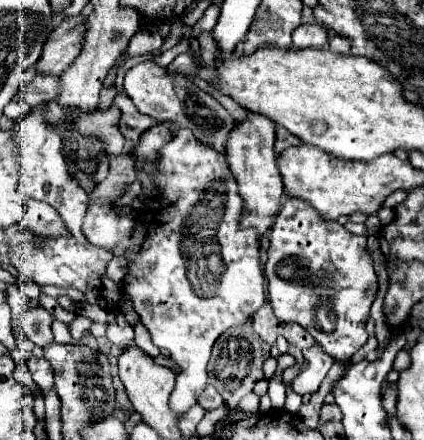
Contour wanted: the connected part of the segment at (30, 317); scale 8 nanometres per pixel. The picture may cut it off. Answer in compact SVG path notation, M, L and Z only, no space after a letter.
M42 307L28 309L22 315L22 319L20 319L26 337L34 345L38 345L38 347L44 347L44 345L48 345L48 343L54 341L54 335L52 335L52 329L50 329L52 321L54 321L54 317L46 309L42 309Z

